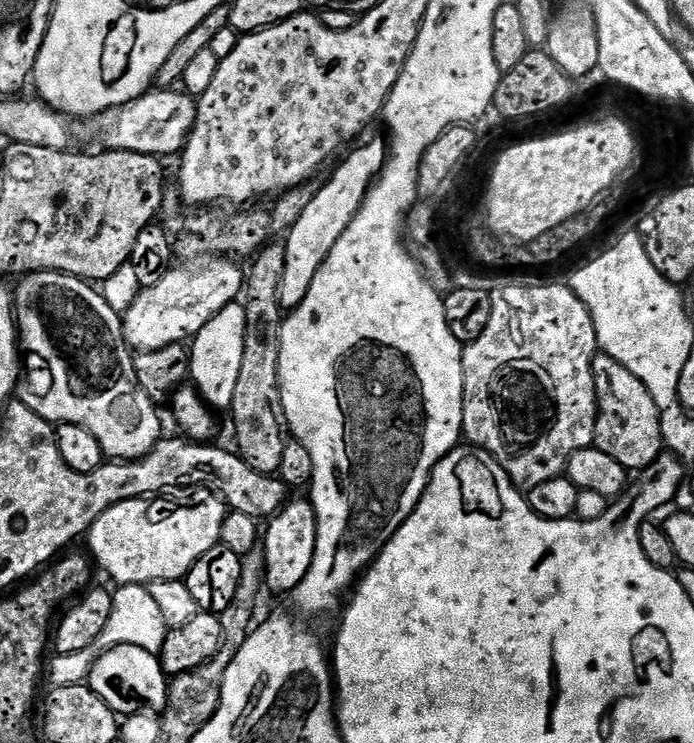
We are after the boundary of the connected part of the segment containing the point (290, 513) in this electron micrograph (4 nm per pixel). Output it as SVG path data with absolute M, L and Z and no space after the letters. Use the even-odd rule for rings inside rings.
M289 499L267 524L262 532L262 547L266 554L264 582L267 591L295 593L296 587L302 582L302 578L306 578L314 562L314 550L318 542L318 522L311 499Z

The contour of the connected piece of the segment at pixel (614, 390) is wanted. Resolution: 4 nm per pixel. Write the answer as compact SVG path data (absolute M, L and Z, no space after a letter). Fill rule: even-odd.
M597 354L592 369L596 375L596 403L600 405L595 447L610 454L610 458L626 470L648 468L666 448L658 406L654 406L650 390L646 390L646 386L642 386L642 382L622 366L622 362L616 362L609 356Z

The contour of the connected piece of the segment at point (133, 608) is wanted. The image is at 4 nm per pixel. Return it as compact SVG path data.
M122 584L112 592L112 614L110 622L106 624L106 630L97 638L96 643L86 650L78 650L78 654L53 655L50 660L50 672L52 668L52 688L62 686L74 686L87 681L96 659L104 652L114 650L118 646L138 646L147 652L159 653L164 640L168 637L170 629L164 621L162 610L158 610L158 602L154 602L151 587L143 584Z

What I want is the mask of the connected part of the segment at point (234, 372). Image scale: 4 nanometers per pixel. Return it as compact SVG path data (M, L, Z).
M243 303L226 306L198 334L190 340L190 380L197 392L203 396L208 407L213 410L231 409L234 389L238 386L238 374L242 371L242 356L248 322Z

